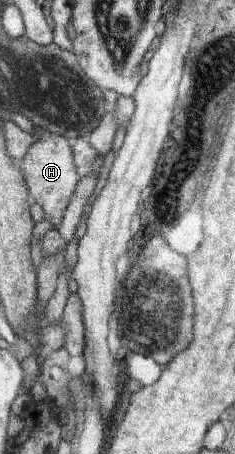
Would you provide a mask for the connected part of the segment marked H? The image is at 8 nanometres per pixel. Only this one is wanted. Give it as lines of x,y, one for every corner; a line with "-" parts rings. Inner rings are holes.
34,126
30,134
37,140
27,150
23,162
28,193
43,208
45,220
49,220
54,229
58,231
71,195
75,192
75,186
80,180
75,168
72,148
69,147
69,141
61,133
50,133
48,130

